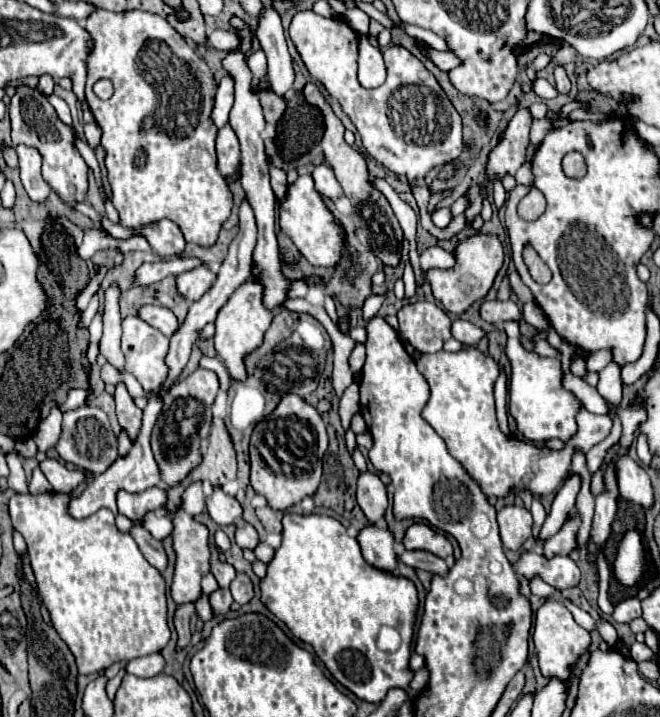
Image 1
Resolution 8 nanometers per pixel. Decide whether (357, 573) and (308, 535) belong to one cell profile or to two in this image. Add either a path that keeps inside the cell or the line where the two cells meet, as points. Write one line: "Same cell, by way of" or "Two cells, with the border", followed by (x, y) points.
Same cell, by way of (329, 546)

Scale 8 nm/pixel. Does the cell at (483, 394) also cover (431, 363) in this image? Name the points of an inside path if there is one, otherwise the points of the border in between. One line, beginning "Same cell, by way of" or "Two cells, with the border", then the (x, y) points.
Same cell, by way of (459, 368)

